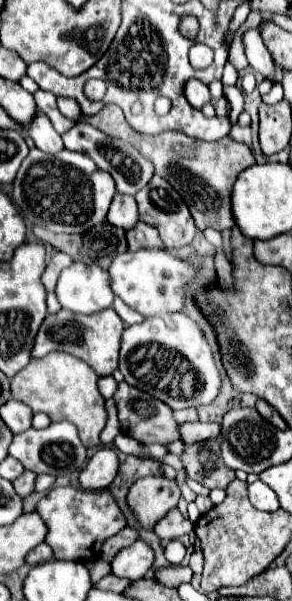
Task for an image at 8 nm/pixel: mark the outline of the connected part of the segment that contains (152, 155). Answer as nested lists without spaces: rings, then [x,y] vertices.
[[[106,105],[96,115],[82,115],[80,121],[86,121],[98,129],[102,129],[110,137],[124,139],[132,143],[148,161],[154,163],[154,169],[160,177],[164,177],[170,185],[180,185],[182,197],[194,197],[194,221],[200,231],[212,227],[216,231],[232,229],[236,221],[232,221],[232,185],[240,171],[254,165],[252,151],[246,143],[238,143],[232,137],[224,137],[220,141],[200,141],[192,139],[180,131],[164,131],[158,135],[144,135],[134,131],[122,109],[118,105]]]

